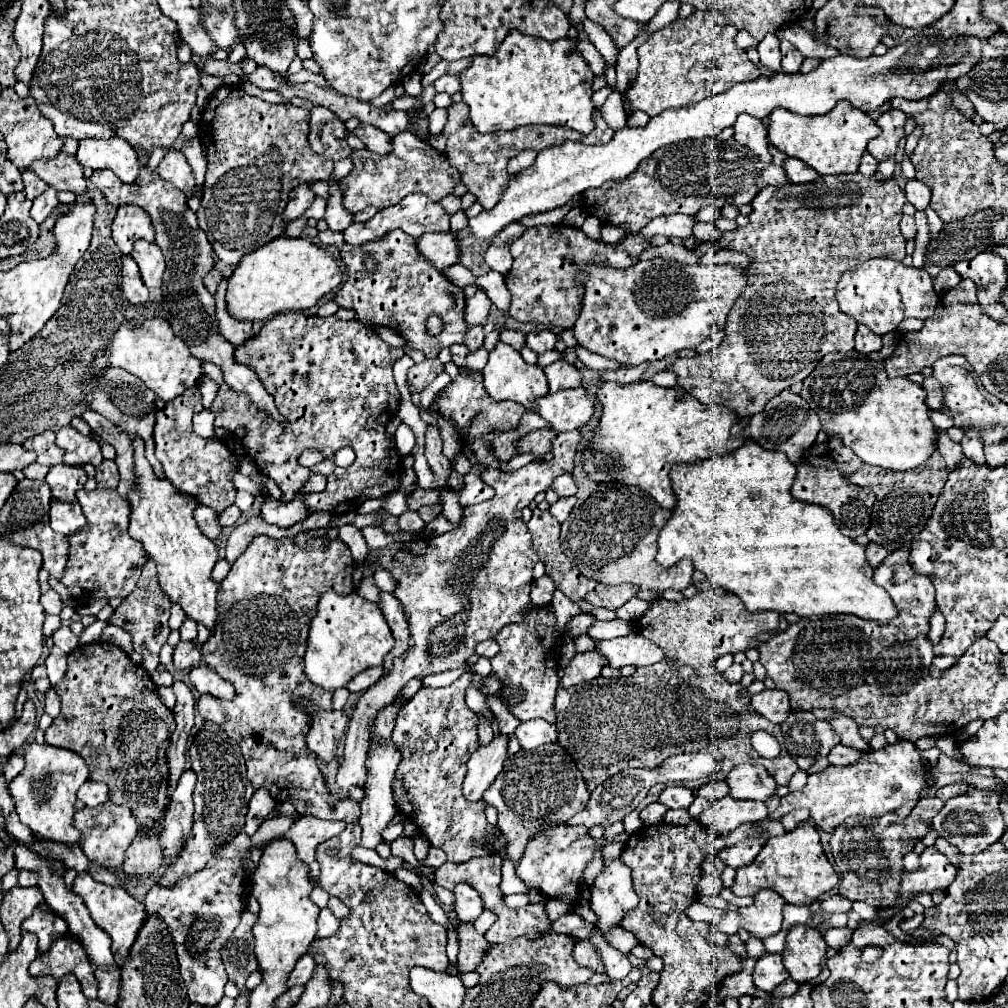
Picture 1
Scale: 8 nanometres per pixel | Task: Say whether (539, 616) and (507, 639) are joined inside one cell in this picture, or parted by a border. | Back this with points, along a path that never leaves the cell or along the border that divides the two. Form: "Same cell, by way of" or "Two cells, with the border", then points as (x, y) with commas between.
Same cell, by way of (524, 628)

